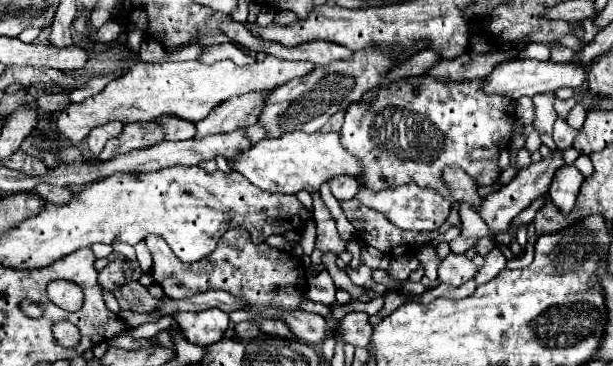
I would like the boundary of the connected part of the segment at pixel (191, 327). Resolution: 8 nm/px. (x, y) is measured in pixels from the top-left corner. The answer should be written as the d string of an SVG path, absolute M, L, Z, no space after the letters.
M215 308L203 312L179 312L175 318L183 332L183 338L199 346L221 340L223 332L229 326L229 314Z

